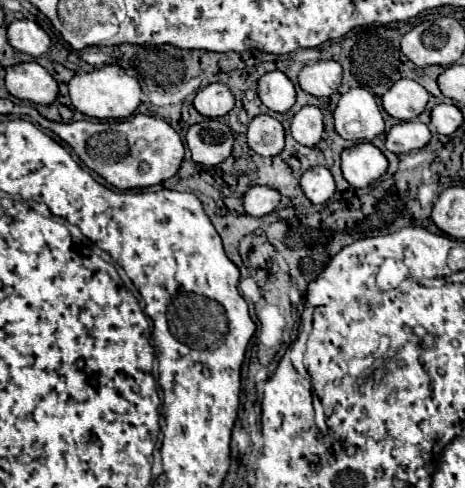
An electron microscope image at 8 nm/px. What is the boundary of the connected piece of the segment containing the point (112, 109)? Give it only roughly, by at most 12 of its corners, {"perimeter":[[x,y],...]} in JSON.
{"perimeter":[[118,65],[74,75],[74,109],[124,119],[142,97]]}

